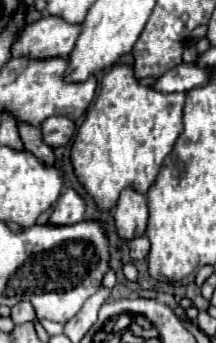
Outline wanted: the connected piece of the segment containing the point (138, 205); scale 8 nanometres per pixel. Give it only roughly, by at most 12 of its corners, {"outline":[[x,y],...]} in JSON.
{"outline":[[130,187],[120,193],[114,223],[120,239],[142,237],[146,197]]}

